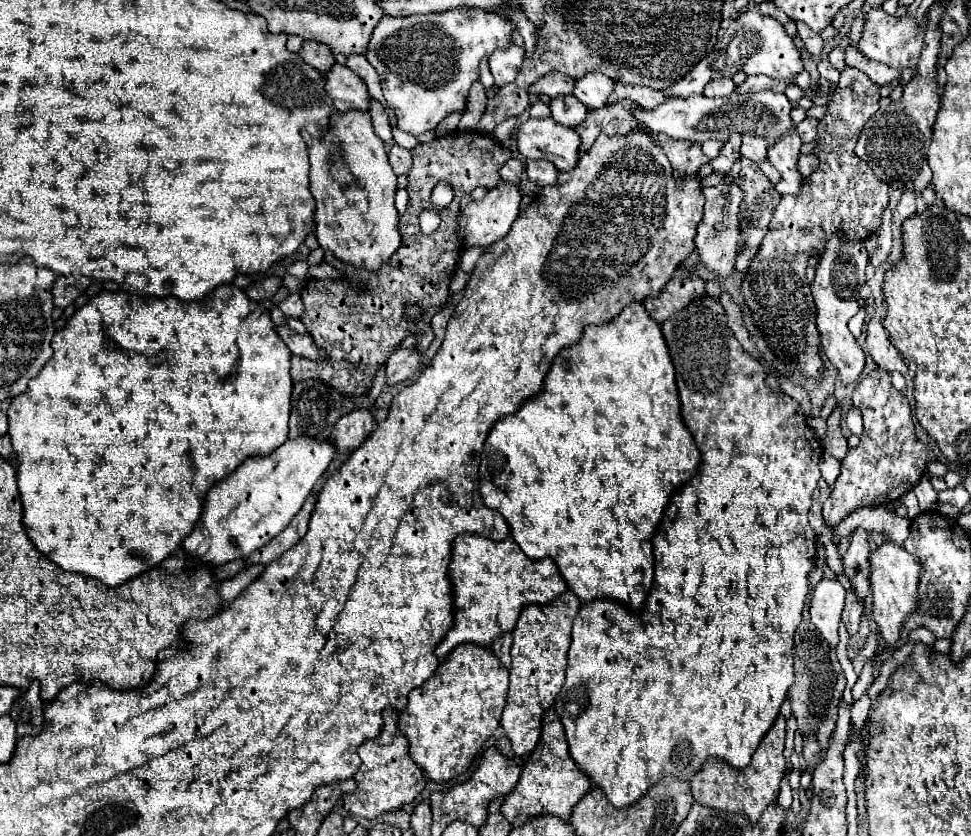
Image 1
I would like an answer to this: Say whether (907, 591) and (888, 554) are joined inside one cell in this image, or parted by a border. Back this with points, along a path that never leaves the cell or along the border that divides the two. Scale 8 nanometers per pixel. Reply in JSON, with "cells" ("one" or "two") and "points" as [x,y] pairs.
{"cells":"one","points":[[904,592]]}

